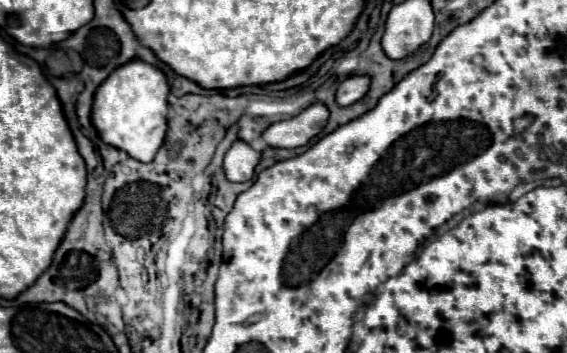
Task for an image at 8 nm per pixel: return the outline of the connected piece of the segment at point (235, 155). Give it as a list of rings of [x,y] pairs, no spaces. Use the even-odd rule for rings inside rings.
[[[236,141],[224,157],[224,173],[232,183],[244,183],[254,177],[254,167],[260,161],[260,153],[254,151],[248,143]]]

